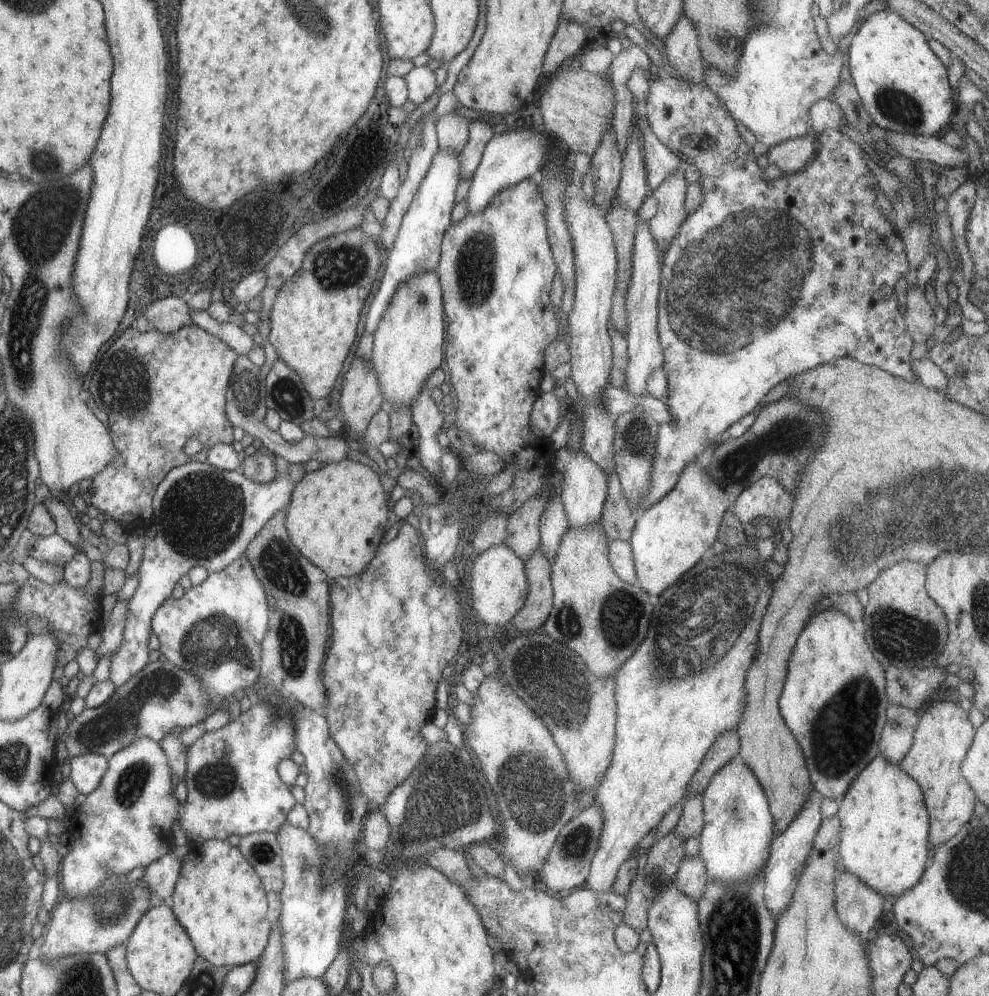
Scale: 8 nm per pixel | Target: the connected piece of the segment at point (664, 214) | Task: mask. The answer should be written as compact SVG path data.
M681 167L673 170L658 188L652 190L652 195L659 202L659 211L647 221L662 250L669 246L673 236L676 236L681 224L688 217L684 211L687 186L685 170Z

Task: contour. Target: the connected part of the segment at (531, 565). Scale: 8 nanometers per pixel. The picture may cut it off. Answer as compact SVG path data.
M540 546L525 562L529 580L529 591L524 606L511 620L520 632L542 629L547 614L553 607L553 586L551 581L551 560Z

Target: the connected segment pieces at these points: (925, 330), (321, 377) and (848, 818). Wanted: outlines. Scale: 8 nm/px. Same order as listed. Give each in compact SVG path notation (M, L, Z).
M917 284L907 290L905 325L914 344L925 343L935 334L936 317L934 311L926 301L924 291Z
M360 226L313 244L305 252L301 267L277 292L268 339L276 348L278 359L298 374L314 400L326 398L341 377L344 361L358 336L356 330L364 308L360 290L371 292L378 270L378 243Z
M879 752L849 784L840 801L837 815L841 824L839 855L842 868L854 873L870 888L881 892L889 903L892 902L920 880L926 868L928 851L932 848L929 843L929 812L920 785L899 764L886 760Z

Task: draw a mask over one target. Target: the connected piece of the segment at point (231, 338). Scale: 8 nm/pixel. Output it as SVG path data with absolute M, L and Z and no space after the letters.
M192 311L194 324L203 328L208 334L217 337L228 345L237 355L246 355L256 345L252 336L246 334L234 320L228 323L219 323L208 311Z

